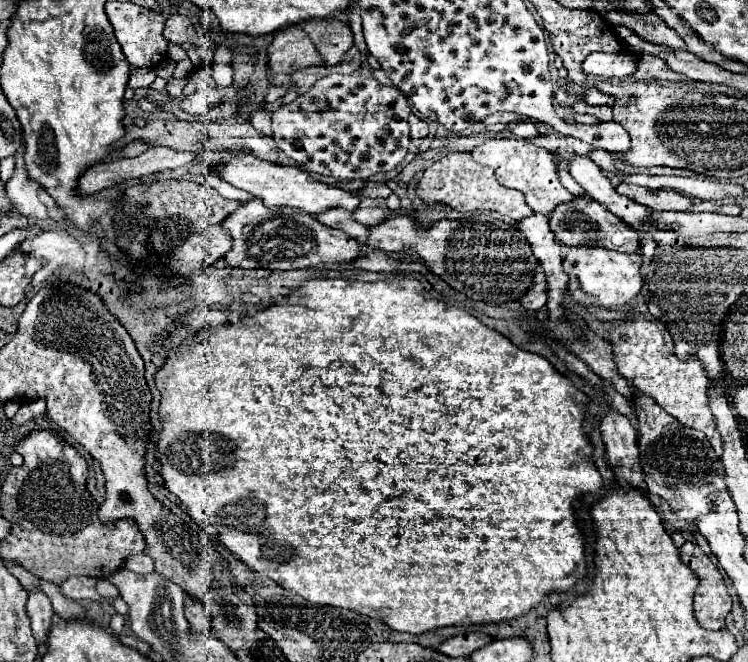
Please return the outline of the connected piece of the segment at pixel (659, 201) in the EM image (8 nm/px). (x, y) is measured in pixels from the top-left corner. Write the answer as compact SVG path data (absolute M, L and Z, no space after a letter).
M619 184L617 192L643 204L649 206L651 210L675 210L675 212L691 212L695 202L693 198L677 192L677 190L649 190L643 186L635 186L635 184Z

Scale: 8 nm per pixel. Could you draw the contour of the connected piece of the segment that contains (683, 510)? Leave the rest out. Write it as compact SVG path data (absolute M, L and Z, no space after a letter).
M637 394L633 408L637 412L641 434L637 442L647 490L667 500L671 510L683 520L691 522L713 512L713 502L709 496L719 490L727 490L727 482L723 462L715 456L715 450L707 442L705 434L681 426L679 420L669 416L653 398L647 398L645 394Z

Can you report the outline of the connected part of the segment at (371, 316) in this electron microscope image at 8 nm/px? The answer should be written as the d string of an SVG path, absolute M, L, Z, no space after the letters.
M395 276L395 278L387 278L387 280L377 280L377 282L349 282L349 280L341 280L341 278L307 280L299 290L291 292L291 296L287 296L285 302L259 310L255 316L247 316L239 324L227 324L221 328L205 328L205 330L201 330L201 342L197 336L197 338L181 344L179 350L171 350L165 366L155 376L155 384L163 396L161 408L159 408L161 420L163 420L163 432L159 436L157 450L159 450L159 462L161 462L161 476L165 480L167 490L173 492L189 508L191 518L197 524L201 524L201 528L211 526L217 532L219 542L225 544L251 570L269 576L273 582L303 596L311 604L355 610L359 614L385 622L393 630L421 634L427 630L435 630L441 626L453 626L453 624L493 624L493 622L519 618L519 616L527 614L531 608L535 608L551 592L573 590L587 576L585 540L583 540L579 526L575 524L573 500L581 498L585 494L597 494L603 488L601 472L597 470L597 466L593 462L593 444L589 442L589 436L583 430L585 408L591 402L591 398L587 394L583 394L581 390L577 390L575 384L571 382L571 378L559 374L545 356L531 354L523 348L513 346L511 340L507 340L503 334L491 330L489 326L483 326L483 322L479 322L467 310L449 306L447 302L431 298L429 292L421 286L421 282L413 276Z

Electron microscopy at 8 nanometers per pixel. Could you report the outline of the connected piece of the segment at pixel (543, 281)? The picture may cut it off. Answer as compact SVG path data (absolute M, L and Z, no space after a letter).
M541 264L535 268L535 282L531 284L531 290L519 302L525 310L543 310L545 308L545 304L547 304L547 278L545 278Z

